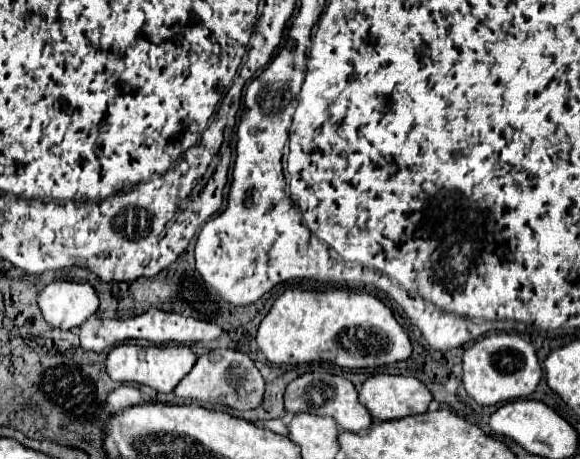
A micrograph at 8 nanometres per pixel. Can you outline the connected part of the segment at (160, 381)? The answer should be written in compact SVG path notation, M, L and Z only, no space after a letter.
M117 345L109 351L105 367L113 381L133 381L157 389L159 393L171 393L175 385L191 371L197 355L187 345Z

